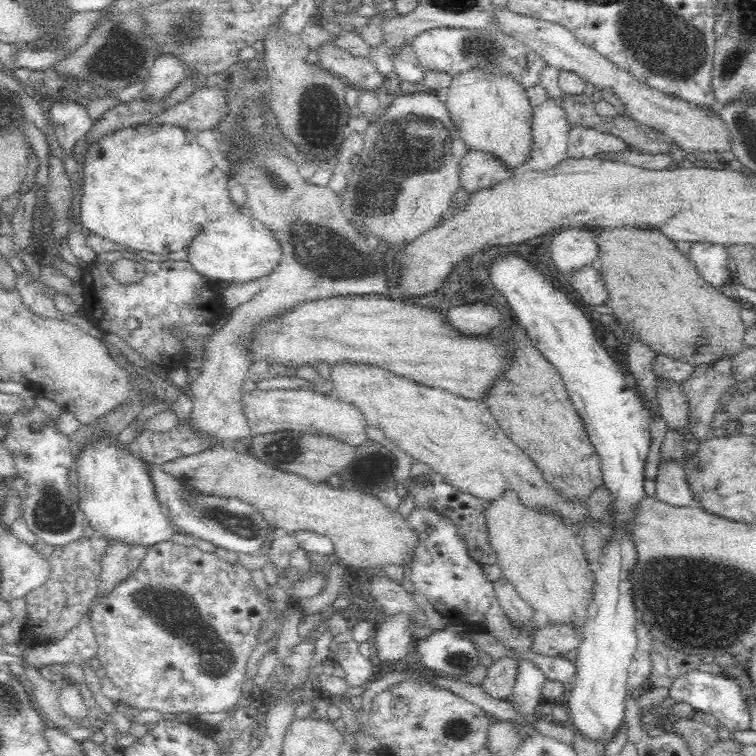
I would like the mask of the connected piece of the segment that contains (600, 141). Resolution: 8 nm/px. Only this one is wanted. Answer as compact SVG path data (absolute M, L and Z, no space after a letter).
M570 126L567 156L571 158L593 158L598 152L618 152L629 147L615 134L600 132L587 126Z

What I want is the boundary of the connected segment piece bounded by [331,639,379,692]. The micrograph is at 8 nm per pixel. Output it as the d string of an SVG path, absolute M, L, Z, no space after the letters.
M353 639L343 644L333 643L331 660L338 662L338 665L345 671L345 681L353 692L364 690L365 684L378 676L379 670L374 660L366 659L358 651L359 644Z

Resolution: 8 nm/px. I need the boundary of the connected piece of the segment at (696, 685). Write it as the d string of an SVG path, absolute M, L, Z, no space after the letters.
M692 671L681 674L670 686L669 694L672 698L678 701L686 701L692 705L697 711L706 711L713 714L716 720L719 720L720 724L727 727L730 731L746 732L750 730L750 722L752 722L752 716L750 715L750 704L746 701L748 697L742 695L741 684L738 680L734 679L730 675L719 673L712 674L706 671Z

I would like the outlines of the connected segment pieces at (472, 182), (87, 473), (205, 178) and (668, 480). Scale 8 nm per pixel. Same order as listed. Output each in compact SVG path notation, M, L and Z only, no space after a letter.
M467 153L458 166L458 184L469 194L482 189L489 189L495 184L510 178L512 174L505 172L488 154Z
M111 440L90 445L74 462L77 469L74 489L88 526L94 529L95 536L109 544L130 550L148 549L171 541L175 536L174 526L156 501L152 481L141 468L142 460Z
M142 125L106 139L88 152L83 168L81 222L93 236L134 252L166 255L187 250L194 270L217 288L222 284L254 282L274 272L283 257L280 243L270 229L250 217L246 206L243 209L234 206L228 192L228 176L212 164L210 152L198 145L194 133L180 127L150 130Z
M661 452L657 469L656 499L675 506L694 506L693 491L682 461Z

